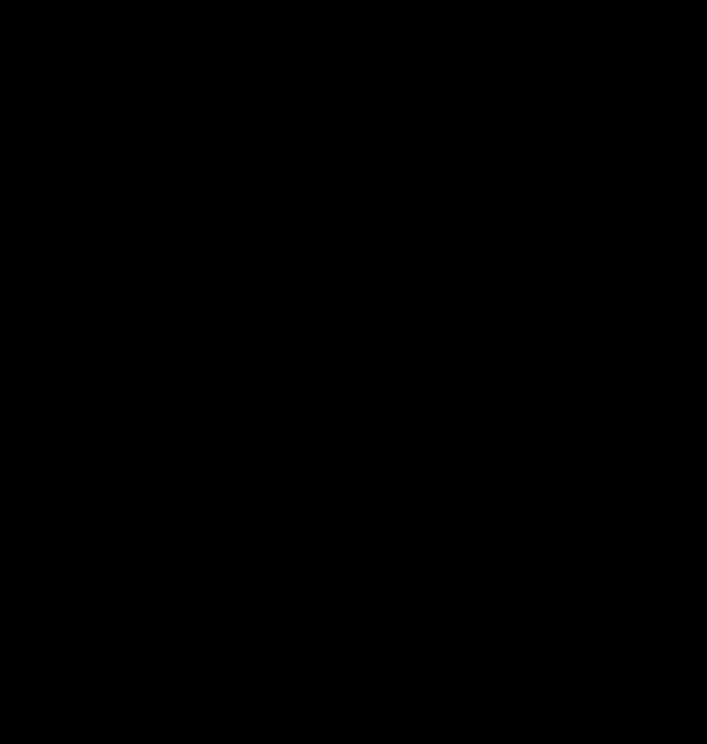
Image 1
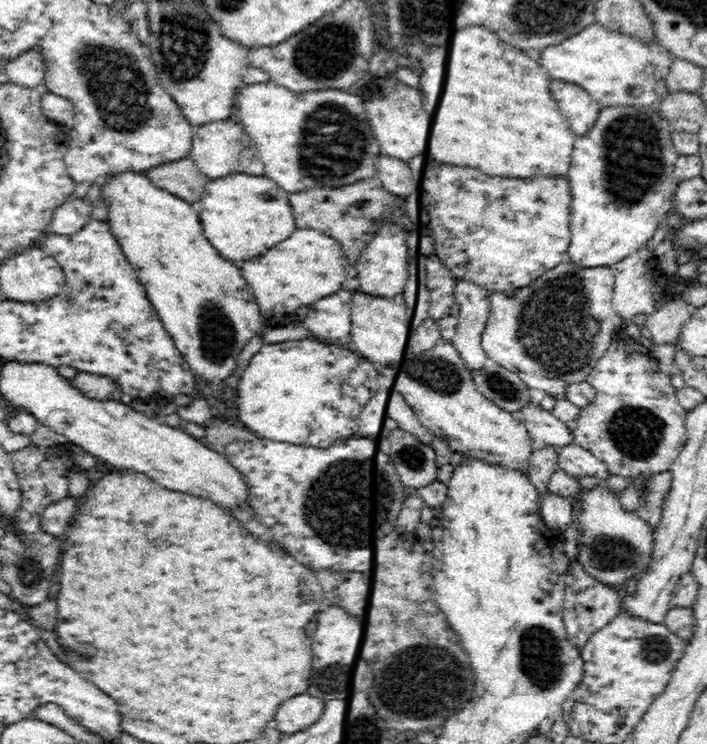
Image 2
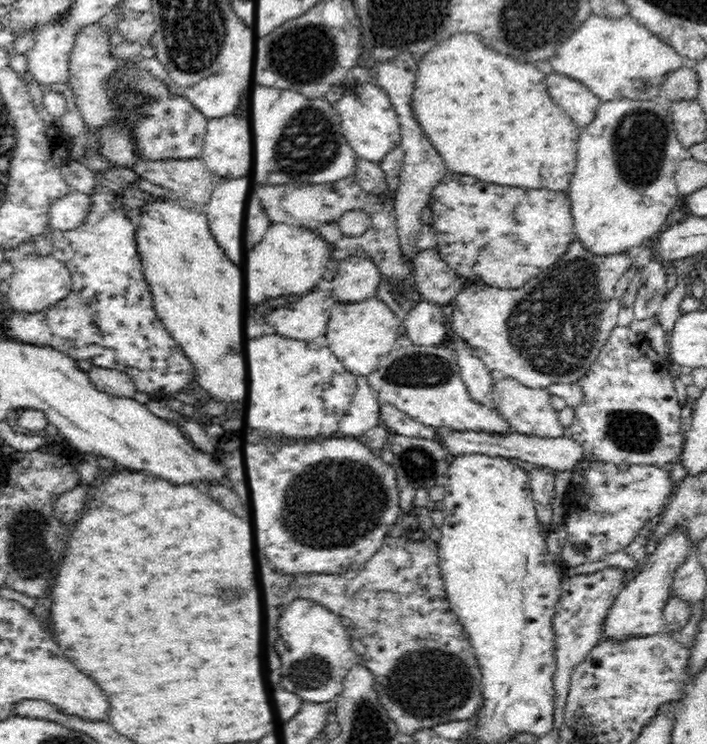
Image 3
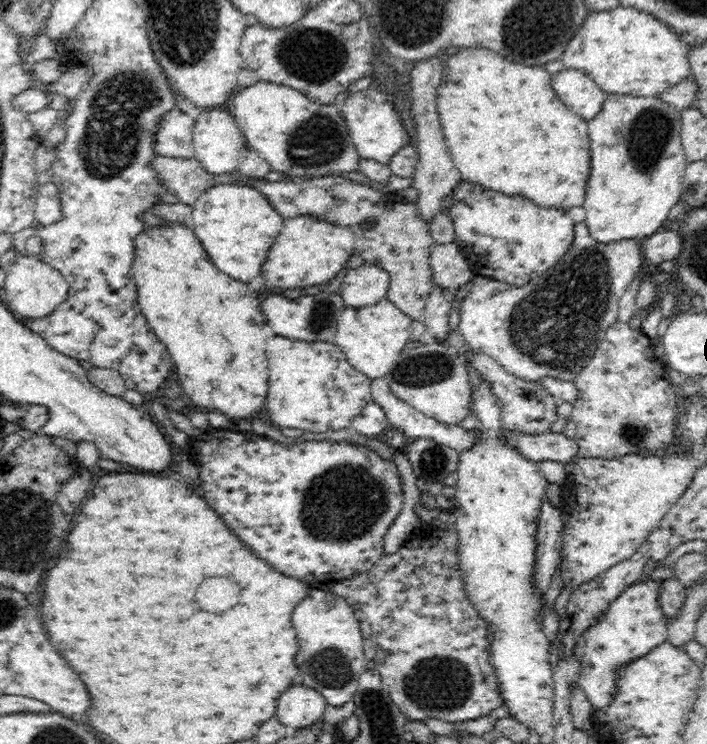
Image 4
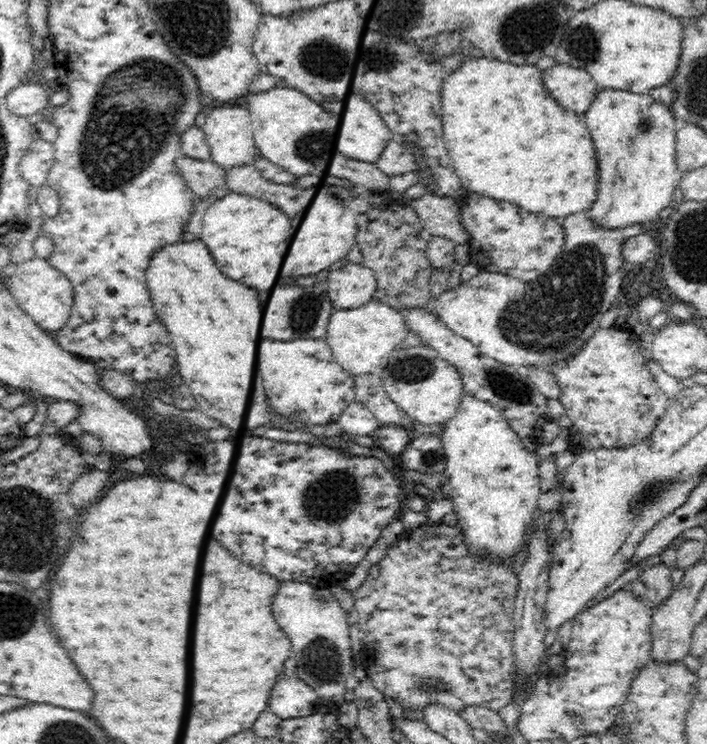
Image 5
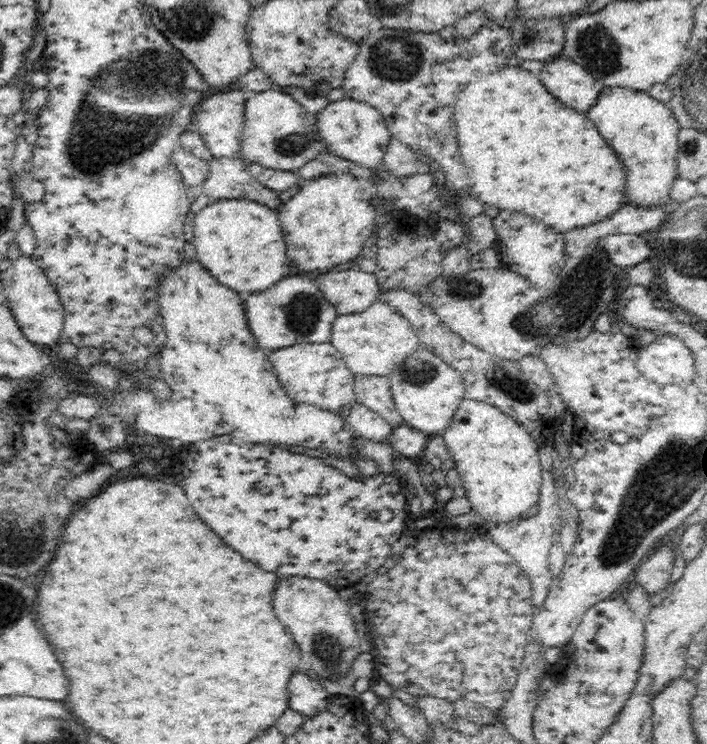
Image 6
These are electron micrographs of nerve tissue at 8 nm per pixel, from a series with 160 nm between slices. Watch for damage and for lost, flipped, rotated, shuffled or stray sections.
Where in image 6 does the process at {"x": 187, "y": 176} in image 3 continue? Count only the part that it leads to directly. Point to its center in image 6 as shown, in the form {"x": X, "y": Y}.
{"x": 194, "y": 169}

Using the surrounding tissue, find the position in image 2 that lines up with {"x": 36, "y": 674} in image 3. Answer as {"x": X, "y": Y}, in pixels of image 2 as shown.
{"x": 37, "y": 675}

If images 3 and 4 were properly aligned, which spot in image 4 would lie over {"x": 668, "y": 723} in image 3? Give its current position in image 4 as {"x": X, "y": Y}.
{"x": 675, "y": 723}

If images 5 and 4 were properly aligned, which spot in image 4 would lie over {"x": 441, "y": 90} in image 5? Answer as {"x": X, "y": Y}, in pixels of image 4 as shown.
{"x": 447, "y": 92}

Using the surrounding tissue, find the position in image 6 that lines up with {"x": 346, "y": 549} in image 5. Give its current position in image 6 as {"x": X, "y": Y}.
{"x": 357, "y": 552}

